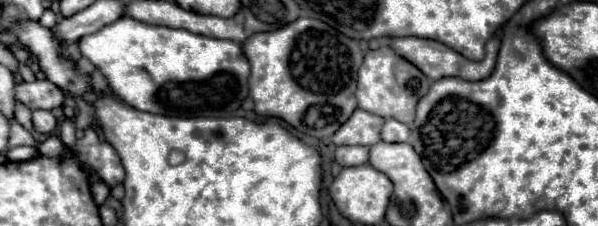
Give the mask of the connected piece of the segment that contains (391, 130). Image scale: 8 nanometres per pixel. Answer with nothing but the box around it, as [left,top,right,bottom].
[381,119,409,143]

